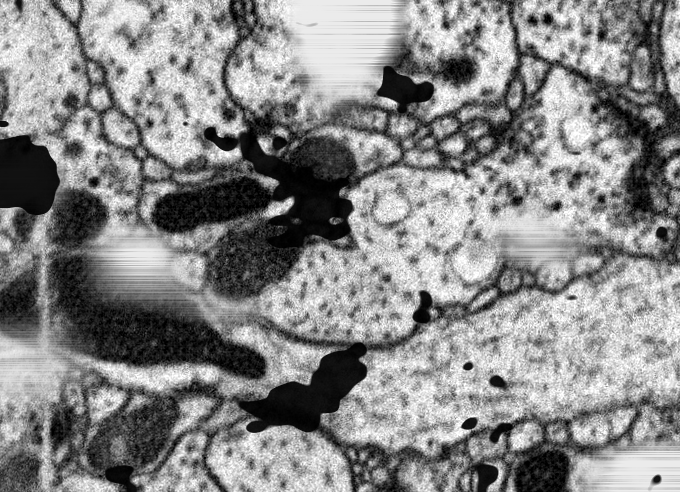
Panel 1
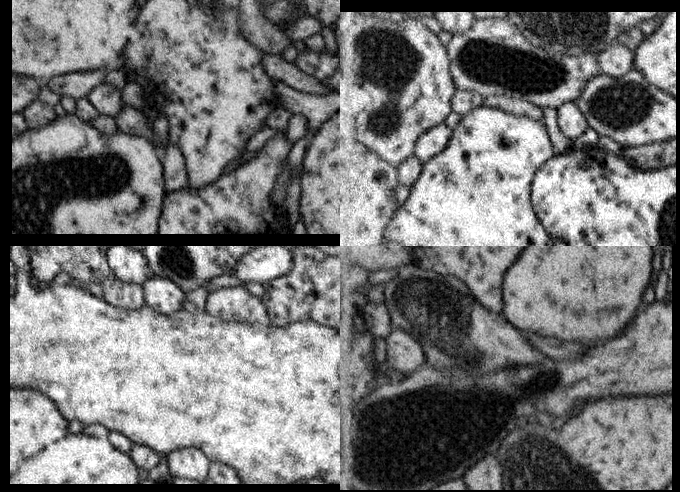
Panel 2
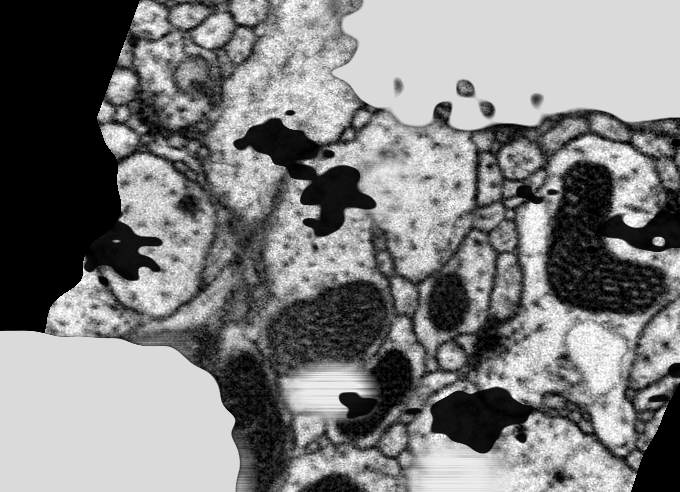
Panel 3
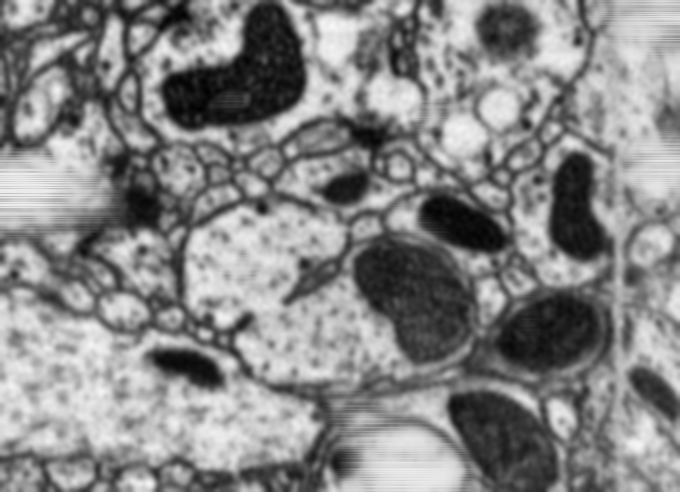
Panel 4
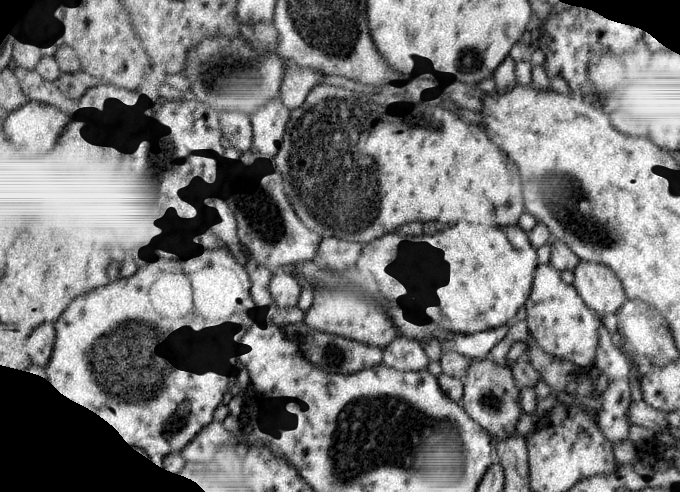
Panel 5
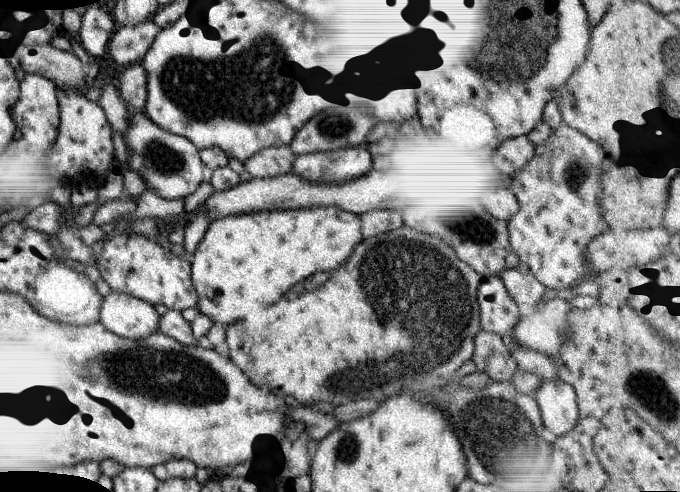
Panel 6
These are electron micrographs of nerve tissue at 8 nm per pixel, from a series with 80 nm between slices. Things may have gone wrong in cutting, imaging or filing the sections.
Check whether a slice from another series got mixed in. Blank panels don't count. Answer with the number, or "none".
none

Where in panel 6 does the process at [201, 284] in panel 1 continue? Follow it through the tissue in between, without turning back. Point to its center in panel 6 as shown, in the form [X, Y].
[497, 313]

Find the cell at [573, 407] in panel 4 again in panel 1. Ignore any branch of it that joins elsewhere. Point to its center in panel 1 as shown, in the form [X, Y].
[102, 403]

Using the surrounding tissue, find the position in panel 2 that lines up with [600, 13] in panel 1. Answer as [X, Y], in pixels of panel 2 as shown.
[245, 227]

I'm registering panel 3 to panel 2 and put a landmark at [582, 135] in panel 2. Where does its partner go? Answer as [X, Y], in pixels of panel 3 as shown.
[462, 346]

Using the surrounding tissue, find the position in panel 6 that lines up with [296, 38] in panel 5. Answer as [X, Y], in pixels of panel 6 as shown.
[510, 393]

